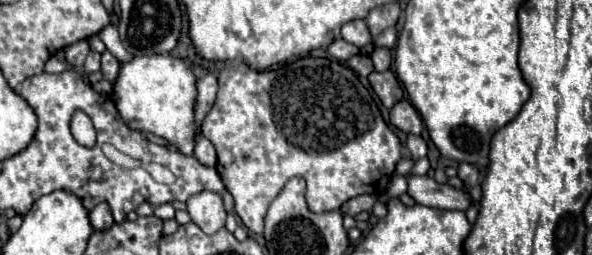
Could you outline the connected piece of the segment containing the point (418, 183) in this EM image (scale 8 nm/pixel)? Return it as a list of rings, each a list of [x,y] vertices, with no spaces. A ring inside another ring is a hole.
[[[409,176],[407,194],[419,204],[447,208],[447,210],[467,210],[473,204],[473,198],[465,190],[457,190],[449,184],[437,184],[429,176]]]

